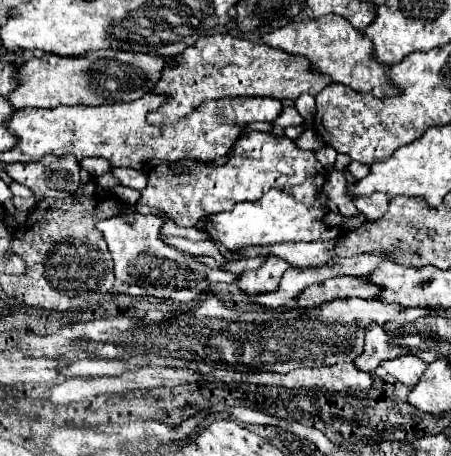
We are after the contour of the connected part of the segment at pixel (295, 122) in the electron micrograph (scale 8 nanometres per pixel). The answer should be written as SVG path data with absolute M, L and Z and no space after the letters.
M290 106L290 108L284 108L282 112L280 112L280 116L272 122L274 126L280 126L280 128L286 128L286 126L300 126L304 120L302 120L302 116L298 114L298 110L294 108L294 106Z

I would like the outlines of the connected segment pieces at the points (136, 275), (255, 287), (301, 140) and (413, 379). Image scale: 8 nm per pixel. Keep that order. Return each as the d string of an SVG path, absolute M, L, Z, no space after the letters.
M118 214L114 218L98 222L98 230L108 242L108 250L114 260L114 276L126 284L140 284L148 288L148 296L172 302L192 302L198 294L206 292L212 284L220 282L220 270L204 266L198 258L182 254L180 250L166 246L158 238L162 218L144 214Z
M266 258L258 270L244 270L236 278L236 286L246 294L262 294L274 290L274 286L278 286L278 278L282 278L284 270L288 268L292 266L282 262L282 258Z
M312 128L306 130L302 136L298 136L298 138L294 140L294 144L296 144L300 150L318 150L318 148L324 146L322 138L320 138Z
M412 354L398 356L394 360L384 360L382 366L386 368L390 376L394 376L396 380L400 380L406 386L414 386L420 380L422 372L426 370L426 364L422 364L420 358L414 358Z

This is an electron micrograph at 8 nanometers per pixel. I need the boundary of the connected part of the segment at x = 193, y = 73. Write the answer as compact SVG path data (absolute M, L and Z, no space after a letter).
M215 33L200 37L196 46L186 48L178 56L178 66L172 66L170 70L162 72L162 78L154 92L168 96L168 102L160 106L154 114L148 114L148 122L176 122L190 114L204 100L234 96L270 96L276 100L296 100L300 94L316 96L328 84L332 84L332 80L326 74L314 70L308 58L290 56L284 50L270 48L266 44L256 44L230 34Z

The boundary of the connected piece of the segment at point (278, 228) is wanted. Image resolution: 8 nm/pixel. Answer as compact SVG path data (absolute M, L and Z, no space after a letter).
M270 188L260 200L256 202L240 202L234 206L232 212L222 212L216 216L210 216L210 222L206 224L208 232L216 242L220 242L226 250L236 250L238 246L258 246L258 244L278 244L278 242L314 242L314 240L334 240L338 238L344 228L330 228L324 224L324 216L328 212L326 196L318 194L318 200L322 202L320 208L316 206L304 206L298 202L292 194Z

